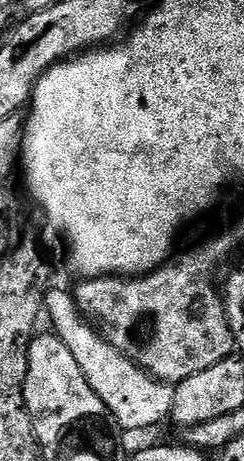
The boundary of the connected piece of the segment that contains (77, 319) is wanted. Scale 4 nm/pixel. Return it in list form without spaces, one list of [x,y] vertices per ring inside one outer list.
[[[49,287],[43,292],[43,309],[45,315],[50,316],[54,334],[75,355],[84,378],[100,396],[100,400],[108,406],[121,431],[146,430],[169,419],[174,397],[173,387],[147,375],[141,367],[103,339],[101,333],[82,315],[69,289],[66,291]]]

